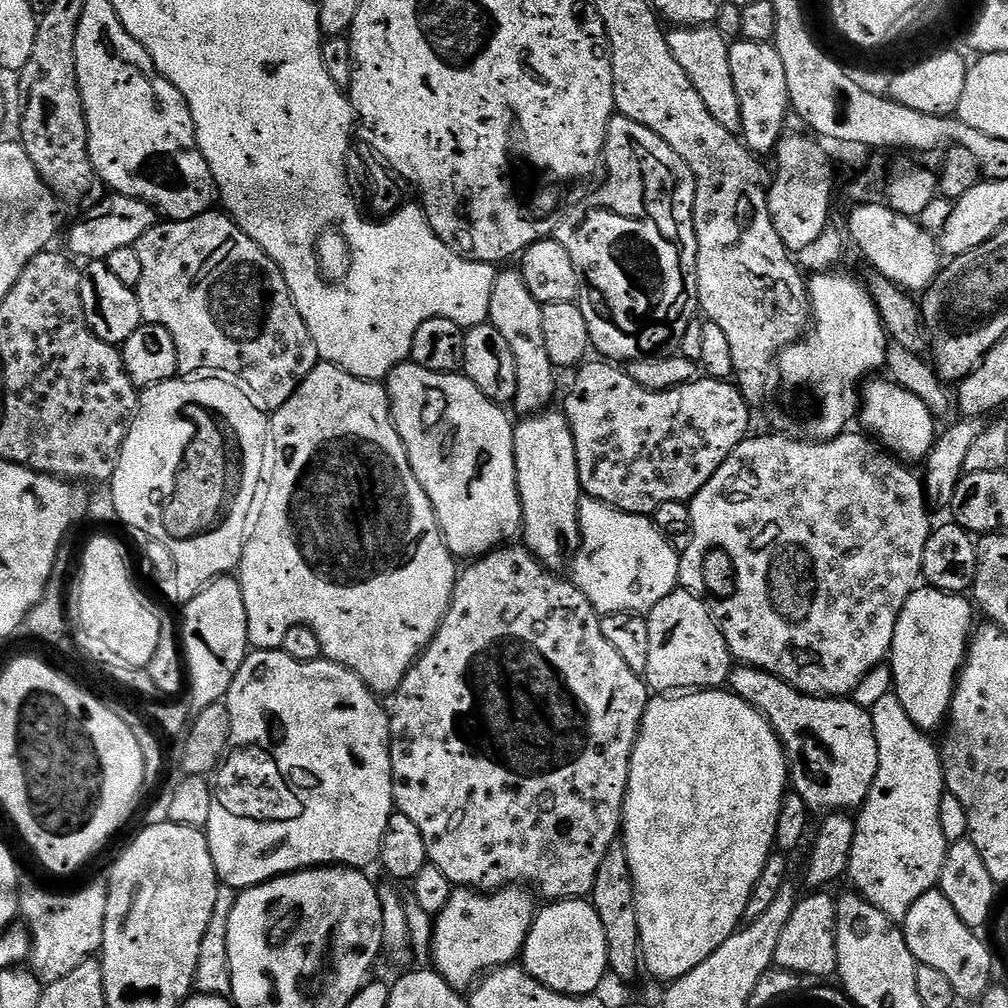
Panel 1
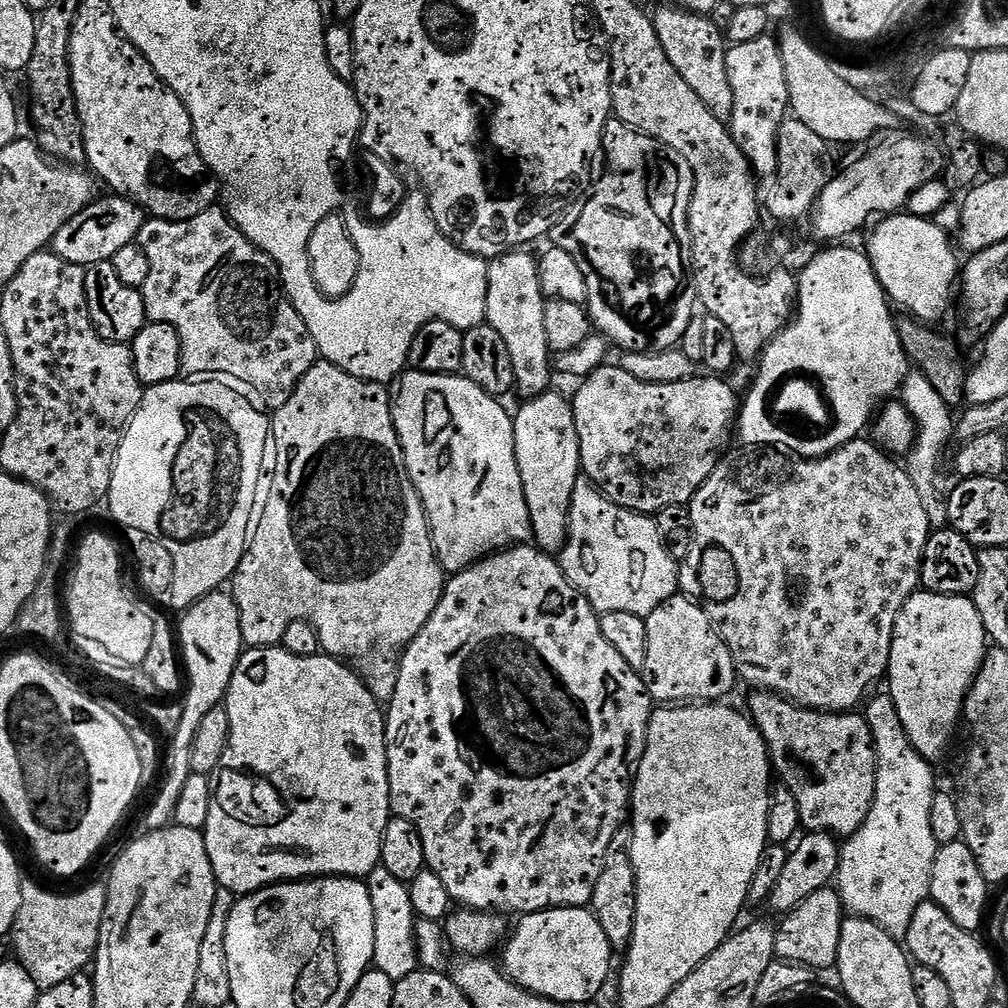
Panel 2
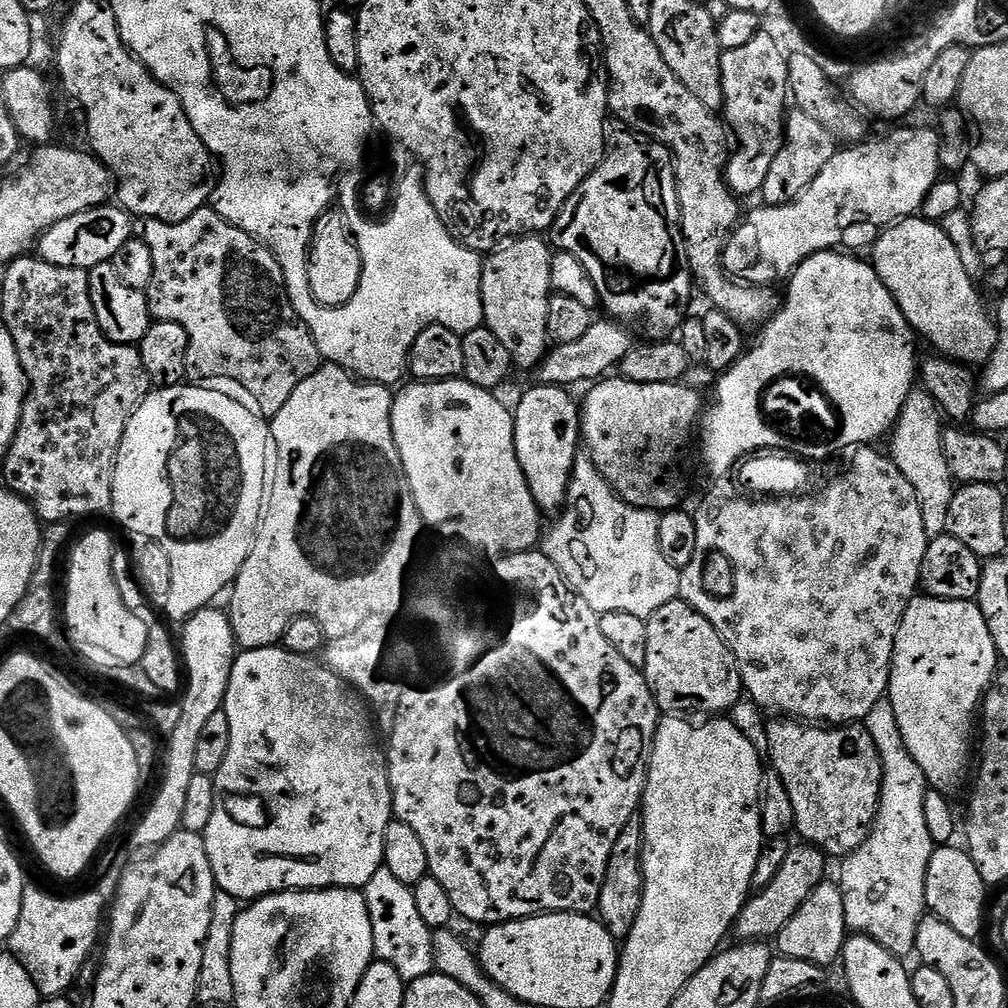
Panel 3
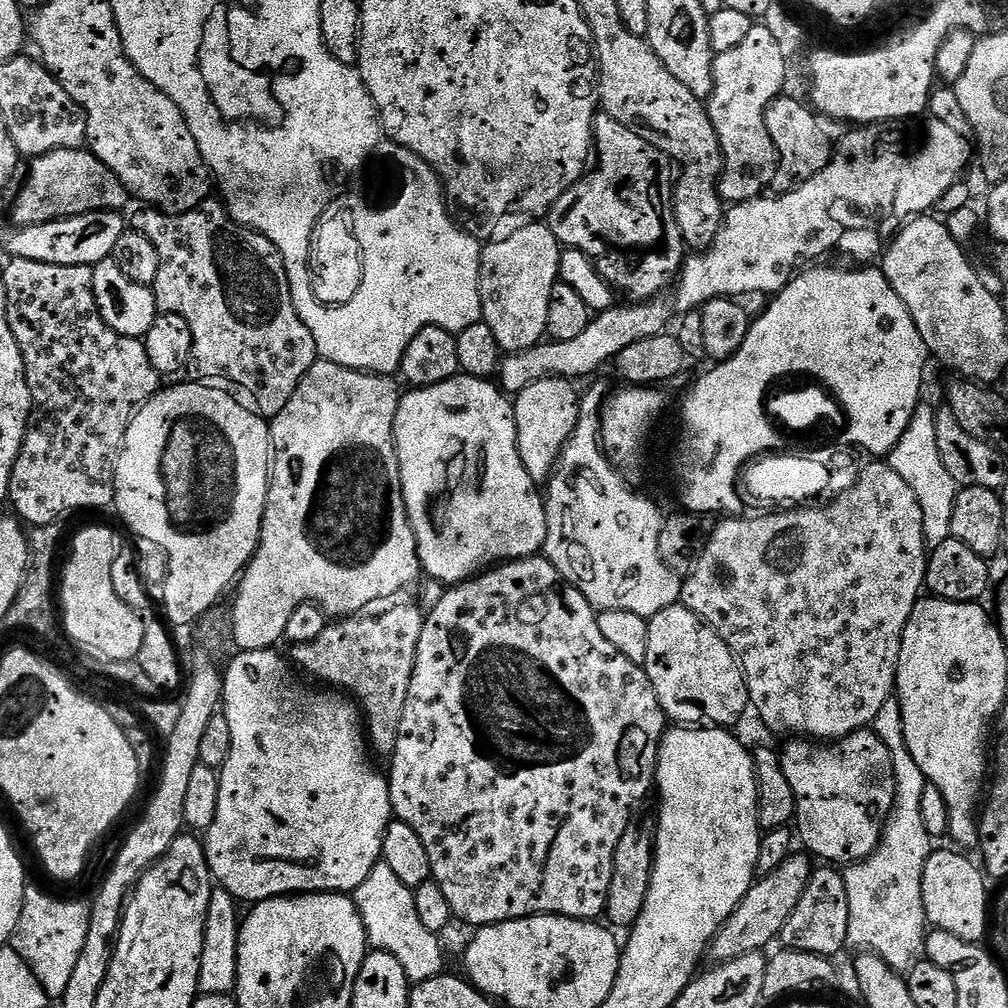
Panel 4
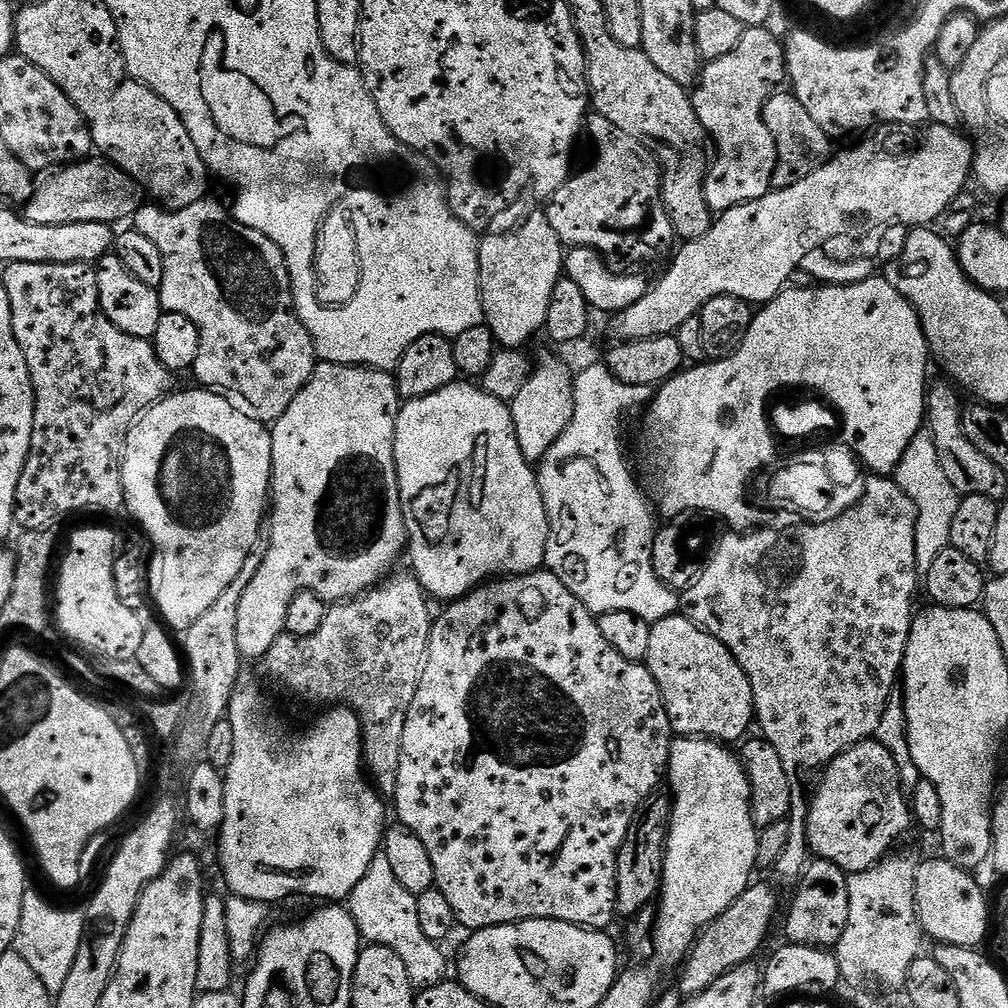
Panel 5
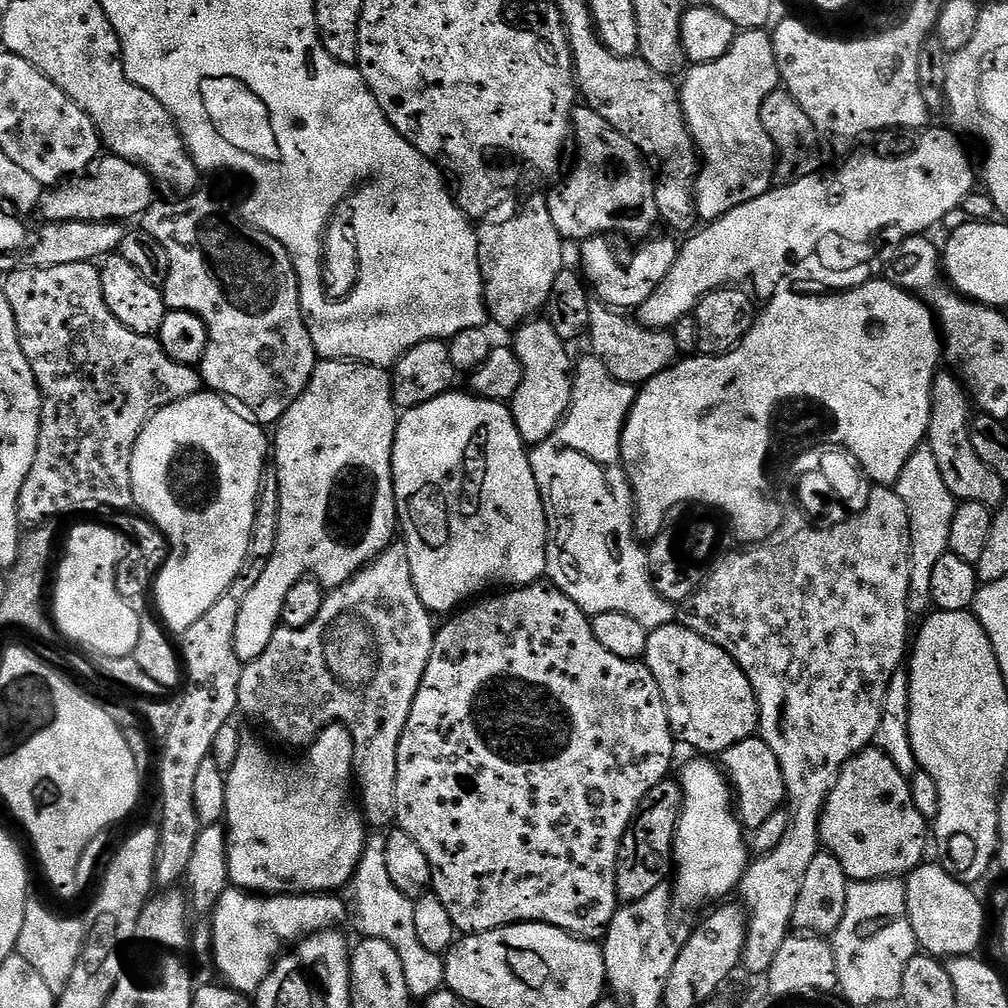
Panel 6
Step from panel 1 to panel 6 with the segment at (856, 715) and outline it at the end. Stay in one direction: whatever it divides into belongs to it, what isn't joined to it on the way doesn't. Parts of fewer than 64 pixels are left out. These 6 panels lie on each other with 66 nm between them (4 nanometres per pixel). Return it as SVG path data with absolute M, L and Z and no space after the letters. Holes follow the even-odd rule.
M869 746L863 752L856 756L851 756L844 763L843 768L838 774L838 782L834 786L834 790L830 790L828 801L824 804L824 813L820 819L820 843L830 853L838 858L838 862L842 862L842 870L847 874L849 881L854 880L886 880L889 878L904 878L908 873L913 872L918 865L925 863L924 856L930 852L930 824L929 821L922 818L922 814L918 812L918 806L914 806L914 798L912 797L912 785L909 777L902 774L902 770L898 770L898 766L894 766L894 762L890 762L890 758L886 753L881 752L875 746Z

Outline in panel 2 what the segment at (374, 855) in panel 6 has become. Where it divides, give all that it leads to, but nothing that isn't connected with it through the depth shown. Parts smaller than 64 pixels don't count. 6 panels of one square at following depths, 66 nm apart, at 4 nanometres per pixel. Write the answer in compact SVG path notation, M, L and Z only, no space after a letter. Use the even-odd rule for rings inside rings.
M383 866L375 868L366 877L370 890L370 902L374 906L374 958L375 971L386 974L393 982L414 974L421 967L420 948L416 944L416 921L414 905L410 902L410 890L390 870Z

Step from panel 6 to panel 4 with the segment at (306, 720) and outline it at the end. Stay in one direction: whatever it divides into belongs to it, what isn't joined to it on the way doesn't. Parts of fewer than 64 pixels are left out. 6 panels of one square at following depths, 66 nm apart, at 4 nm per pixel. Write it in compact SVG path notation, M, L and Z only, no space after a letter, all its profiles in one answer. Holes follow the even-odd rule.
M392 598L376 600L361 612L329 622L314 642L295 645L290 655L291 663L301 673L309 672L325 680L328 683L325 685L343 690L358 701L366 721L366 736L371 751L384 758L391 757L394 746L398 746L402 710L406 710L406 694L414 674L418 638L422 638L425 617L418 605L396 602Z

